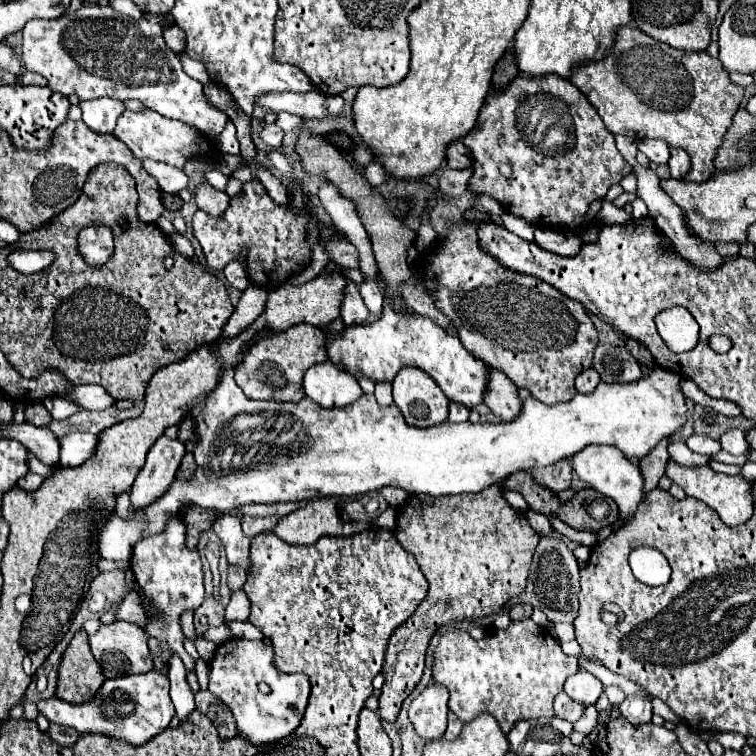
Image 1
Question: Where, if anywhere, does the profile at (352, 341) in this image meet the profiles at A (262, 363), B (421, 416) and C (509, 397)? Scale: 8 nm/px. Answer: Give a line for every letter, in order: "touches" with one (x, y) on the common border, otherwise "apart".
A: touches (324, 344)
B: touches (429, 376)
C: touches (488, 385)

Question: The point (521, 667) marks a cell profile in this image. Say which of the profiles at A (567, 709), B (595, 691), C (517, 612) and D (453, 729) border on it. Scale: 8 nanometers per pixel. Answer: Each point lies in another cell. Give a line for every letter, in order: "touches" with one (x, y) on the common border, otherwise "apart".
A: touches (553, 701)
B: touches (568, 678)
C: touches (520, 620)
D: touches (457, 716)

